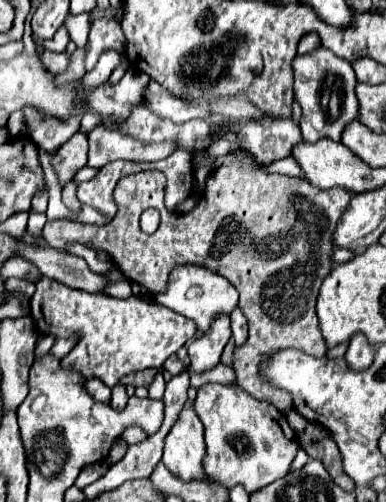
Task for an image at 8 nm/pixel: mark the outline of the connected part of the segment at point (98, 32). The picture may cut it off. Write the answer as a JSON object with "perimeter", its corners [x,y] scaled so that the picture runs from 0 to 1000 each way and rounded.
{"perimeter":[[[262,36],[262,40],[241,44],[236,64],[231,64],[231,100],[220,112],[225,139],[241,139],[241,131],[251,127],[251,116],[277,96],[298,96],[303,104],[319,104],[324,100],[324,68],[319,68],[308,44]]]}

